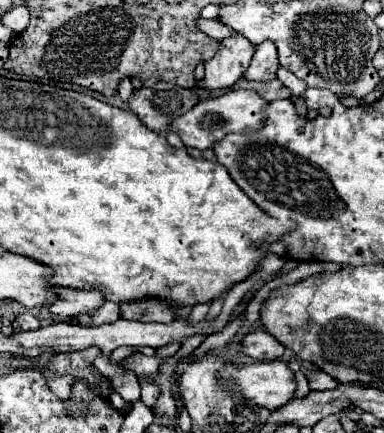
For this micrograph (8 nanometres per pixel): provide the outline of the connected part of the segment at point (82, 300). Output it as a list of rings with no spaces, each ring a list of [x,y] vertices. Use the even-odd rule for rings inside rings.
[[[55,288],[59,300],[49,306],[57,316],[77,318],[81,314],[95,314],[103,302],[107,302],[101,290],[75,290],[75,288]]]

